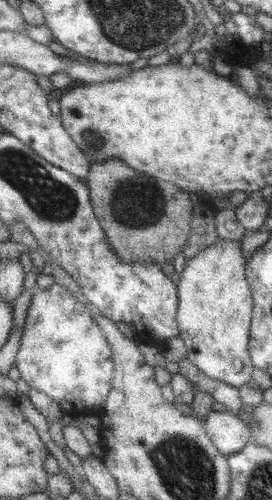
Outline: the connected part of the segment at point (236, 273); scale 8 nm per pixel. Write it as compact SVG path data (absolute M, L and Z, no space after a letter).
M220 239L195 257L186 261L178 288L178 306L176 320L181 339L187 347L187 359L194 363L207 377L224 381L230 386L240 388L251 384L254 370L249 352L250 325L254 299L248 281L245 277L245 258L241 254L241 244L238 240Z

